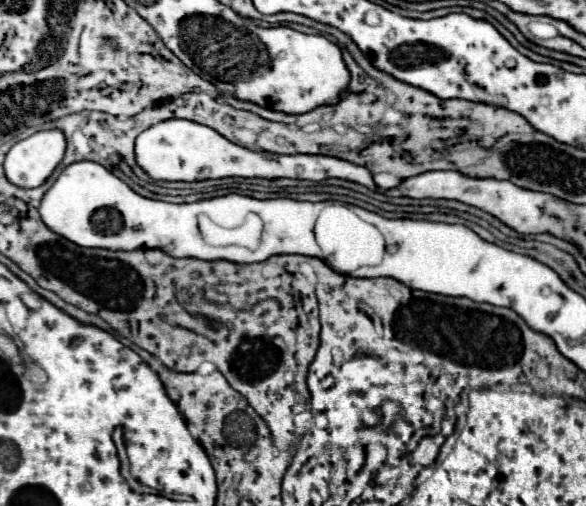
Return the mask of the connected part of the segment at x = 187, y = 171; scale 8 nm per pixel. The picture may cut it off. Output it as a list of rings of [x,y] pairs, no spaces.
[[[168,119],[142,131],[136,139],[136,163],[152,179],[158,181],[204,181],[222,177],[262,177],[262,179],[288,177],[288,179],[322,181],[328,177],[336,177],[378,191],[378,187],[372,181],[372,173],[366,167],[326,155],[276,155],[268,151],[250,151],[246,147],[228,141],[218,131],[188,119]]]

